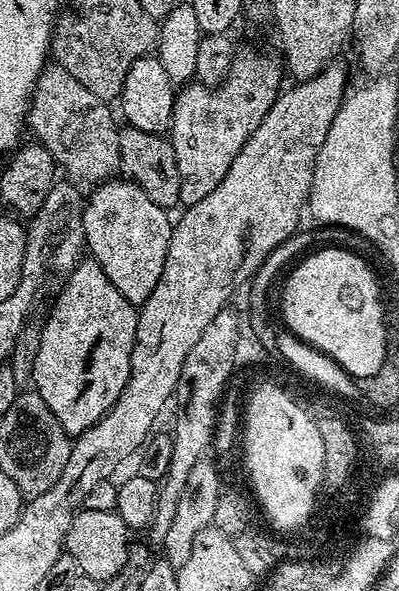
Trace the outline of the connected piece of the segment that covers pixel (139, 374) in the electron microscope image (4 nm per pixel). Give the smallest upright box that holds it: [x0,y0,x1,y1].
[26,65,348,510]

